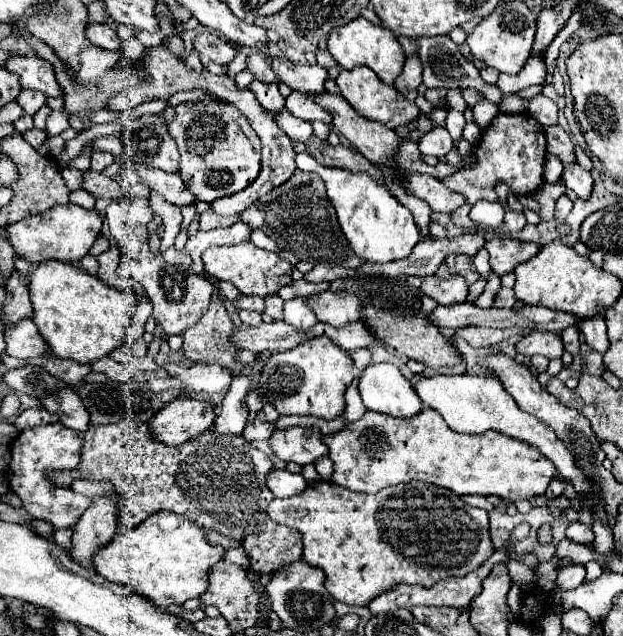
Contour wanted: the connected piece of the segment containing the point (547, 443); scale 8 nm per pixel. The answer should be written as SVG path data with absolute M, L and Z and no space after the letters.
M436 374L424 380L418 380L414 384L416 394L420 396L424 406L434 408L436 412L440 412L440 416L446 420L446 424L454 430L454 432L464 432L464 434L482 434L486 430L498 430L506 436L518 438L522 442L530 442L534 446L538 446L538 450L550 458L554 462L554 466L560 470L560 474L564 478L570 478L576 486L576 492L590 492L588 480L582 476L582 472L574 466L574 458L572 454L566 450L564 442L558 440L558 436L554 432L550 432L550 428L546 428L546 424L542 424L540 420L536 420L534 416L522 412L516 404L514 398L506 392L506 388L502 386L502 382L498 378L490 378L490 376L470 376L470 374L458 374L458 376L448 376L448 374Z

